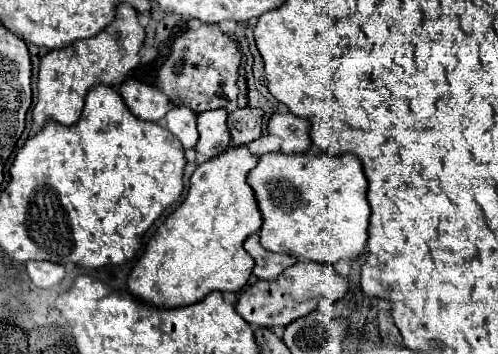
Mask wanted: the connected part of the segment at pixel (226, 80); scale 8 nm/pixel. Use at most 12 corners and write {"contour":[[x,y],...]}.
{"contour":[[217,25],[173,41],[157,87],[199,115],[237,99],[241,53]]}

